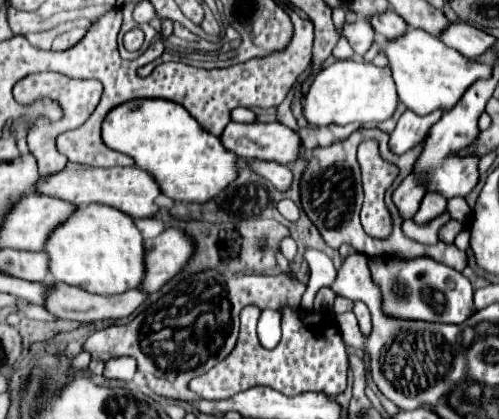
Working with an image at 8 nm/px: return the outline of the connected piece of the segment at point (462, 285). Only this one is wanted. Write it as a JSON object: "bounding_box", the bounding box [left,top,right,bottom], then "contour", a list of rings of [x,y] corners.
{"bounding_box":[370,257,474,323],"contour":[[[372,257],[370,271],[374,281],[382,287],[384,311],[400,319],[422,319],[440,323],[462,323],[474,311],[474,289],[470,281],[456,269],[434,261],[432,257],[416,257],[408,261],[394,261],[390,257]]]}

